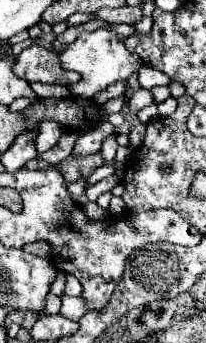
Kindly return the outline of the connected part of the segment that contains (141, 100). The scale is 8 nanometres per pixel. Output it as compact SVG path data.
M137 89L137 91L133 91L133 93L127 97L129 111L131 111L131 115L135 115L135 117L137 117L137 113L139 113L143 107L147 107L147 105L151 105L151 103L153 103L153 95L151 95L149 91L145 91L145 89Z

